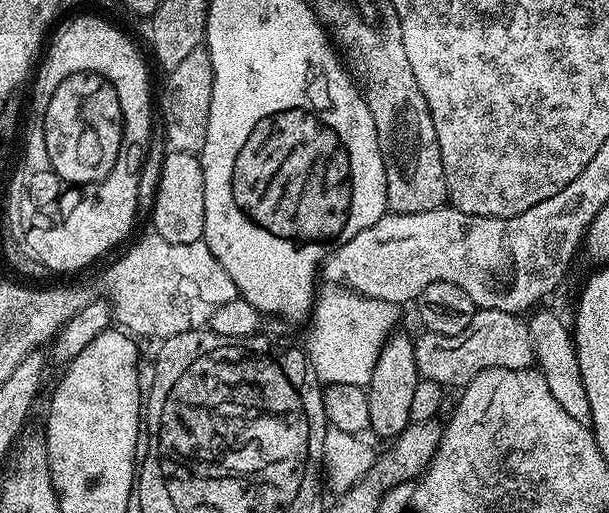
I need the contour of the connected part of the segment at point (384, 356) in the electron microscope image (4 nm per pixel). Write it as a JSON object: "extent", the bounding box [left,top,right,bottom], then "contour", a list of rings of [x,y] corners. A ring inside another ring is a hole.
{"extent":[366,330,419,442],"contour":[[[402,330],[395,331],[380,350],[376,370],[372,370],[372,378],[366,388],[371,433],[375,432],[376,435],[383,436],[386,442],[390,442],[408,427],[412,422],[412,394],[416,391],[419,379],[414,340],[406,337]]]}

